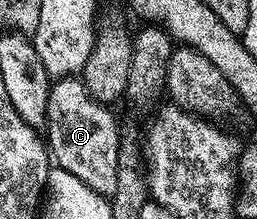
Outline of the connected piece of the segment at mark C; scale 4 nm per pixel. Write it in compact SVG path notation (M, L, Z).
M59 77L51 84L45 124L45 143L50 158L61 169L73 173L73 177L85 181L89 189L108 197L117 193L121 162L119 123L111 111L114 110L108 104L98 103L87 92L82 78Z

